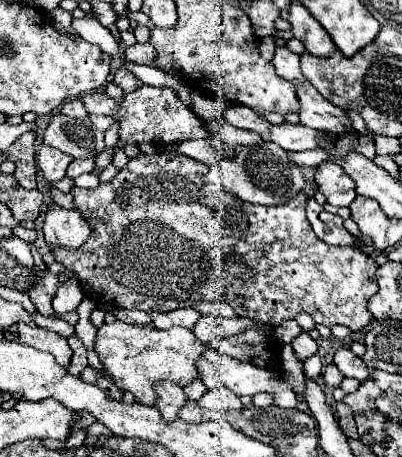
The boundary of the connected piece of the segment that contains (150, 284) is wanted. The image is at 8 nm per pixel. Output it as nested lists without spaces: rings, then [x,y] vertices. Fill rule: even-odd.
[[[141,153],[129,159],[127,167],[121,169],[113,181],[101,183],[95,189],[73,187],[71,195],[75,197],[77,211],[81,211],[91,225],[91,237],[75,251],[53,249],[55,261],[79,277],[85,297],[97,305],[167,313],[179,307],[193,307],[201,301],[225,301],[239,317],[249,317],[271,327],[281,325],[283,319],[293,319],[301,311],[313,315],[317,325],[333,327],[339,323],[351,331],[363,329],[373,319],[367,301],[377,293],[375,259],[357,249],[323,243],[311,231],[305,217],[305,193],[299,193],[293,201],[279,207],[239,205],[239,199],[235,203],[235,195],[207,183],[207,171],[209,167],[205,163],[177,153]],[[231,251],[243,255],[243,259],[255,267],[255,279],[235,279],[227,275],[223,259],[227,259]]]

